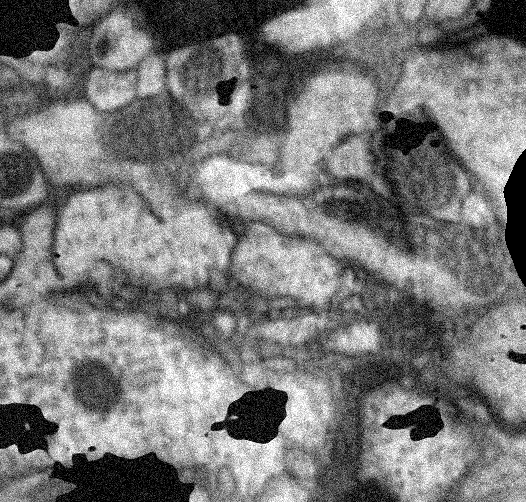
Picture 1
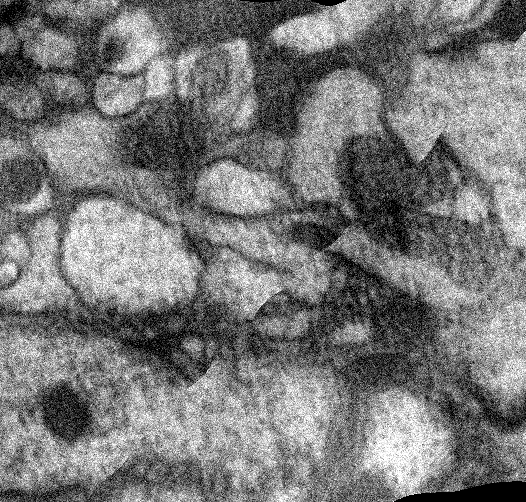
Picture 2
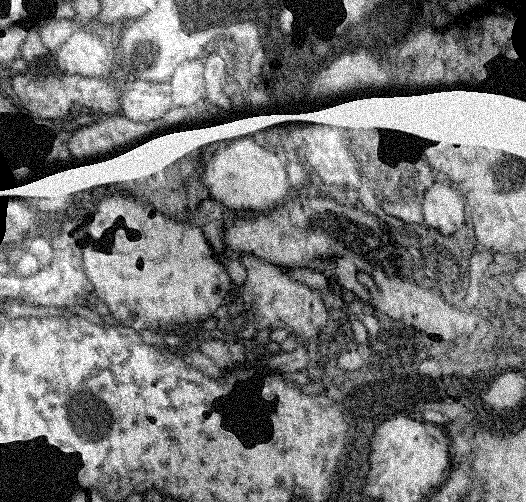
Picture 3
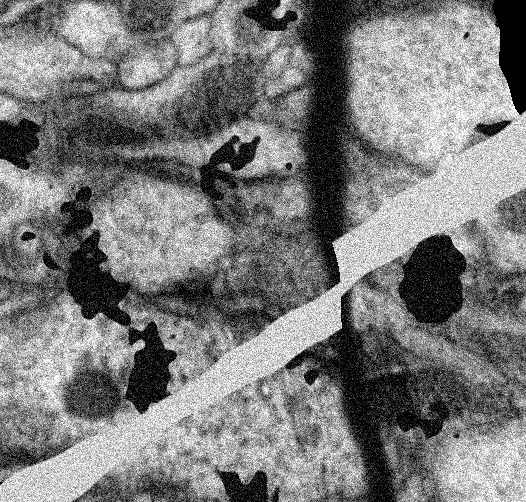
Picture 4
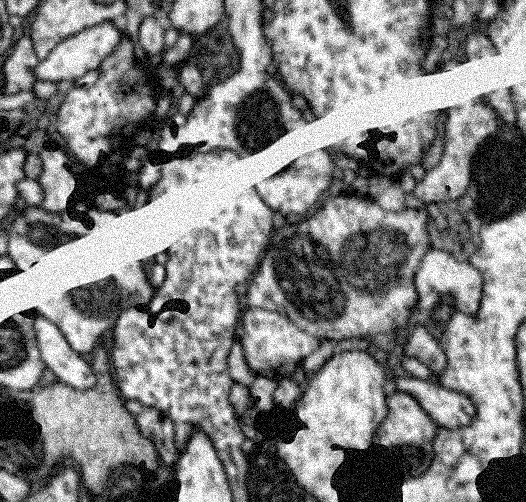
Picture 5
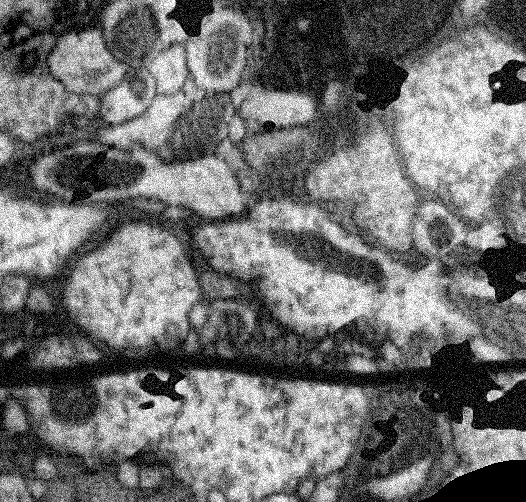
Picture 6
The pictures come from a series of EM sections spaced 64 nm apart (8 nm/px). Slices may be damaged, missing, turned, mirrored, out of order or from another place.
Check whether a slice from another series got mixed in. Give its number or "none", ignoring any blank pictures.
5

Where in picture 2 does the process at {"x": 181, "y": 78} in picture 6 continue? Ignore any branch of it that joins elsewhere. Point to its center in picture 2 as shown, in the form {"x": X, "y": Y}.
{"x": 160, "y": 76}

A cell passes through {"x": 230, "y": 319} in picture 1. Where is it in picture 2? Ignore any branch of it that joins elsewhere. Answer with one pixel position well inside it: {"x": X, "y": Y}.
{"x": 192, "y": 343}

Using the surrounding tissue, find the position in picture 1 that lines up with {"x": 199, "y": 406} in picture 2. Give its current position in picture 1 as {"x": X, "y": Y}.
{"x": 206, "y": 411}

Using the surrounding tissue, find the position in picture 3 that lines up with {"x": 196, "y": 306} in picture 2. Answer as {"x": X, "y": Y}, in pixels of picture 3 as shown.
{"x": 219, "y": 315}

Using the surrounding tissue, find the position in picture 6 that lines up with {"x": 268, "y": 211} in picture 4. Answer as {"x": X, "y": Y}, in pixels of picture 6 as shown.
{"x": 230, "y": 256}

